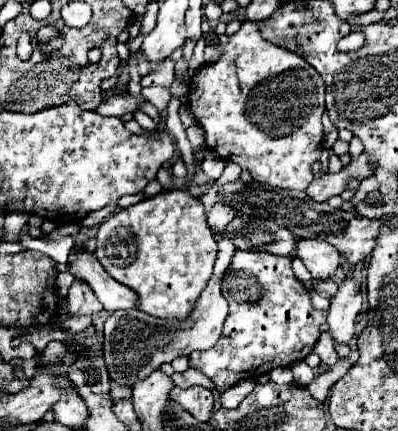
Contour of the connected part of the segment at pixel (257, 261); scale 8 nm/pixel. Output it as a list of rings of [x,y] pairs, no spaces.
[[[237,250],[223,280],[223,296],[229,302],[229,316],[223,326],[223,334],[209,350],[197,350],[189,354],[191,368],[209,376],[219,392],[241,380],[257,380],[261,374],[271,372],[277,366],[291,366],[303,360],[319,338],[319,326],[325,322],[325,310],[315,310],[305,286],[295,278],[291,270],[291,258],[271,256],[269,252],[243,252]]]

